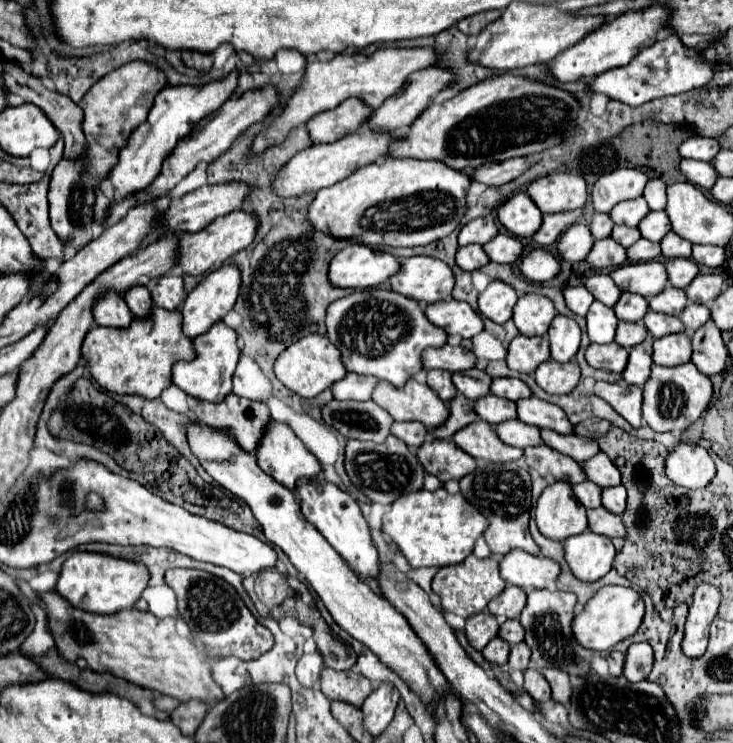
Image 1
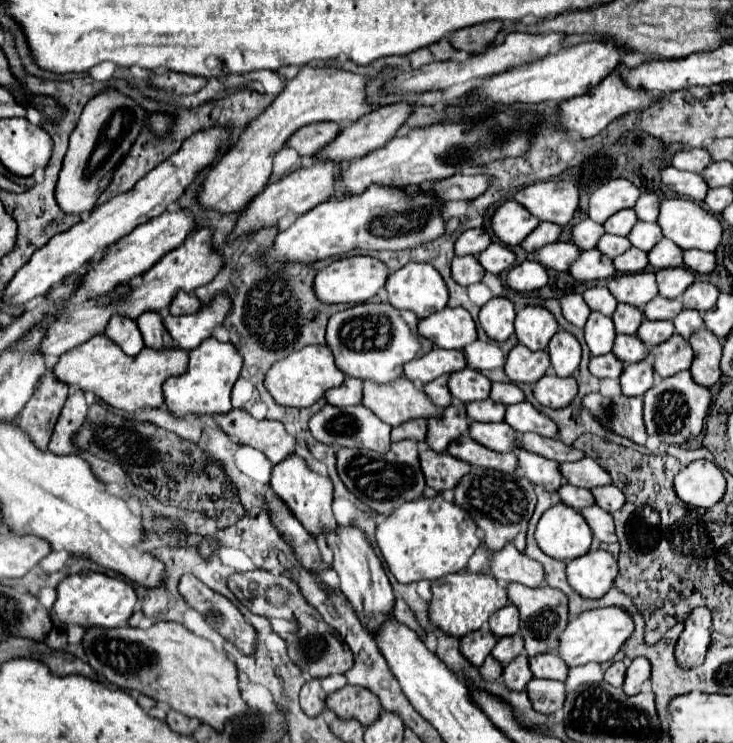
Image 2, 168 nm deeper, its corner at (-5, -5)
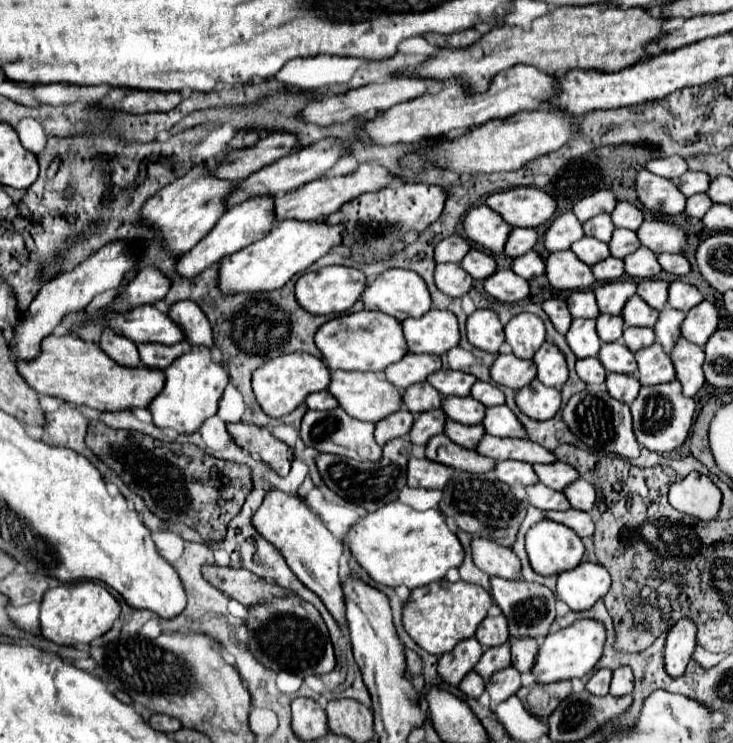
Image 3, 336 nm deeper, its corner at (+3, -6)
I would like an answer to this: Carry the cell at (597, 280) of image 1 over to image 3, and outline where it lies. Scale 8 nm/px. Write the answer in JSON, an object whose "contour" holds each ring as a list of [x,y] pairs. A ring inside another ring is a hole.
{"contour":[[[582,289],[582,291],[574,291],[568,299],[568,311],[574,319],[578,317],[588,317],[588,319],[596,319],[598,313],[598,305],[596,305],[596,297],[592,289]]]}

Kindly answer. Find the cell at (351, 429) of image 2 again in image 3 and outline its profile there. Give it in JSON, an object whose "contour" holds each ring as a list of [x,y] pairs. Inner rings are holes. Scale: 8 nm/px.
{"contour":[[[340,407],[330,411],[308,411],[302,419],[300,435],[308,447],[320,453],[334,453],[356,461],[378,461],[382,457],[382,447],[374,441],[374,423],[358,421]]]}

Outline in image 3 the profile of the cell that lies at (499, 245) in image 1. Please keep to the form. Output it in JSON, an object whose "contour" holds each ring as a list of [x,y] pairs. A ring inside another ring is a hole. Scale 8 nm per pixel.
{"contour":[[[470,249],[466,253],[466,257],[460,261],[460,267],[468,275],[472,275],[472,279],[486,279],[496,271],[494,259],[482,251],[476,251],[476,249]]]}

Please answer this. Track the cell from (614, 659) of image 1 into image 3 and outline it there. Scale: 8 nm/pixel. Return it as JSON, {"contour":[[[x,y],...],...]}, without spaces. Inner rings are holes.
{"contour":[[[598,669],[590,681],[586,683],[586,691],[590,691],[592,695],[606,695],[608,687],[610,687],[610,679],[612,679],[612,671],[610,669]]]}

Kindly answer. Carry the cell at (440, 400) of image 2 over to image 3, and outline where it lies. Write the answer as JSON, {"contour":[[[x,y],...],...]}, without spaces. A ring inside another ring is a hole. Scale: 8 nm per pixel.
{"contour":[[[422,381],[410,385],[402,393],[402,403],[406,405],[406,409],[410,409],[412,415],[418,415],[428,409],[438,409],[442,405],[442,395],[428,381]]]}

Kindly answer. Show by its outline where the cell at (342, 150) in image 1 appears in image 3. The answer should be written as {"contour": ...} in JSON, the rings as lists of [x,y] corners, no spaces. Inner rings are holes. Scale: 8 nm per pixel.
{"contour":[[[250,197],[250,199],[234,205],[232,209],[226,211],[226,215],[222,219],[218,219],[218,223],[188,253],[178,257],[176,273],[180,277],[200,275],[204,269],[218,263],[224,255],[236,253],[242,247],[248,247],[250,243],[262,239],[262,235],[266,235],[276,225],[274,219],[276,219],[276,215],[274,215],[274,197]]]}

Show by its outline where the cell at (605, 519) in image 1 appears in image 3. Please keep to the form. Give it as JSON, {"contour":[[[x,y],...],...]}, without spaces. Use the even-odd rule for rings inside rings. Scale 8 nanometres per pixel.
{"contour":[[[578,509],[548,511],[544,517],[556,521],[556,523],[564,523],[566,527],[570,527],[582,539],[592,537],[592,533],[594,533],[594,523],[590,519],[590,513],[584,513],[584,511],[578,511]]]}

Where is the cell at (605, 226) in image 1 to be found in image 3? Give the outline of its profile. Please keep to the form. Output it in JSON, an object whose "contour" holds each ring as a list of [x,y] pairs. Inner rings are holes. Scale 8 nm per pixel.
{"contour":[[[572,211],[558,215],[550,227],[544,233],[544,247],[546,251],[564,251],[570,249],[570,245],[578,239],[584,237],[582,231],[582,223],[576,219],[576,215]]]}

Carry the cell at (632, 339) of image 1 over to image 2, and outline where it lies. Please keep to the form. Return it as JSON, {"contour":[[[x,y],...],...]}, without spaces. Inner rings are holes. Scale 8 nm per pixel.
{"contour":[[[618,334],[612,352],[624,364],[634,364],[634,362],[640,362],[640,360],[644,360],[648,356],[648,346],[640,338],[636,338],[636,334],[634,336]]]}

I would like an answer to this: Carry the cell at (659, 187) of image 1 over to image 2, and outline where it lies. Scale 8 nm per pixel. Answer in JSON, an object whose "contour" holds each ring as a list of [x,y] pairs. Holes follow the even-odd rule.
{"contour":[[[644,192],[644,194],[638,198],[634,210],[636,210],[636,214],[638,214],[640,220],[656,222],[658,210],[660,210],[660,200],[658,200],[658,196],[656,196],[654,192]]]}

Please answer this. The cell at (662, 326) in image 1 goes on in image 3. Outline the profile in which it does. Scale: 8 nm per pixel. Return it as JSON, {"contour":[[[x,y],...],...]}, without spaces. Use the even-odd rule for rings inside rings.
{"contour":[[[624,327],[624,343],[634,353],[642,347],[650,347],[656,341],[656,335],[648,327]]]}

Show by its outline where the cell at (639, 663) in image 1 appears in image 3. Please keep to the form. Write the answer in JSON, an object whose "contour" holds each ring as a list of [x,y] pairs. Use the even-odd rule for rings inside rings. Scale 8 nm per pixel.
{"contour":[[[630,667],[614,669],[612,683],[610,683],[610,695],[622,697],[622,695],[628,695],[632,689],[634,689],[634,675],[632,675],[632,669],[630,669]]]}

